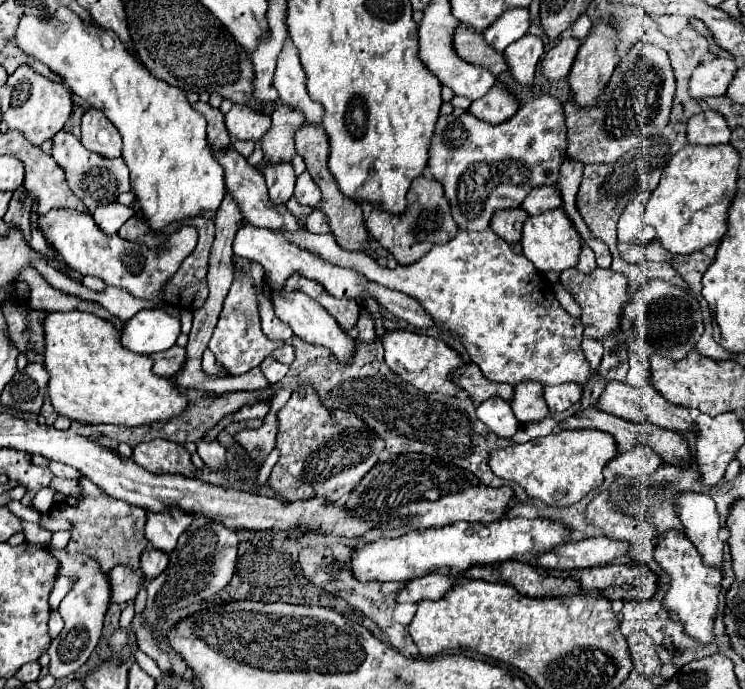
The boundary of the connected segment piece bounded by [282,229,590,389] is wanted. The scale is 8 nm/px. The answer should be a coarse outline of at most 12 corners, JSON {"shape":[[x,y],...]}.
{"shape":[[492,229],[380,267],[282,233],[402,291],[486,379],[590,381],[582,323]]}

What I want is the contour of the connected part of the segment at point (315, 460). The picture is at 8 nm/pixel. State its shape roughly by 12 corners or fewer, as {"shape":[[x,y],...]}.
{"shape":[[310,387],[278,413],[270,485],[286,501],[350,493],[384,443]]}

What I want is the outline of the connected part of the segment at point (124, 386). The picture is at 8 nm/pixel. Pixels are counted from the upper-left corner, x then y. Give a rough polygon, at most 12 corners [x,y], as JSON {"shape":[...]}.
{"shape":[[84,311],[44,321],[56,413],[142,427],[188,407],[122,329]]}

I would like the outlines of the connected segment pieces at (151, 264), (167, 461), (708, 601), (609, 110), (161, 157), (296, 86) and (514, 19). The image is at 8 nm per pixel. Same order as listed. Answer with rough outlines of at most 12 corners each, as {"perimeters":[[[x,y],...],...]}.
{"perimeters":[[[52,209],[38,229],[80,271],[162,301],[194,251],[180,225],[162,249],[106,235],[88,211]],[[140,443],[132,459],[150,473],[196,477],[184,445]],[[684,531],[654,551],[670,575],[664,607],[698,641],[712,641],[722,571]],[[642,43],[604,93],[564,105],[568,157],[614,163],[666,127],[674,73]],[[60,7],[14,41],[102,109],[152,229],[220,207],[206,119]],[[298,49],[278,53],[274,87],[280,101],[320,125],[322,107],[306,95]],[[512,7],[490,27],[484,39],[496,51],[524,37],[530,9]]]}

